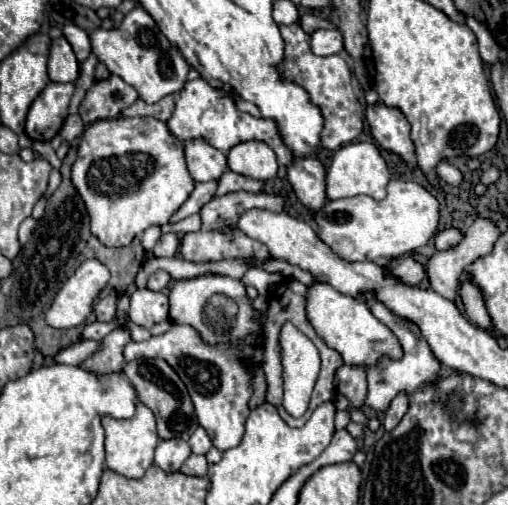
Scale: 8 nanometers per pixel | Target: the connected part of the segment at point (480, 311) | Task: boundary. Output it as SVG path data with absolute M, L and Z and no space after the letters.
M464 282L460 288L460 296L466 306L468 320L480 328L490 328L492 322L490 322L490 316L486 312L486 306L484 306L484 300L482 300L482 294L478 292L478 288L472 282Z

